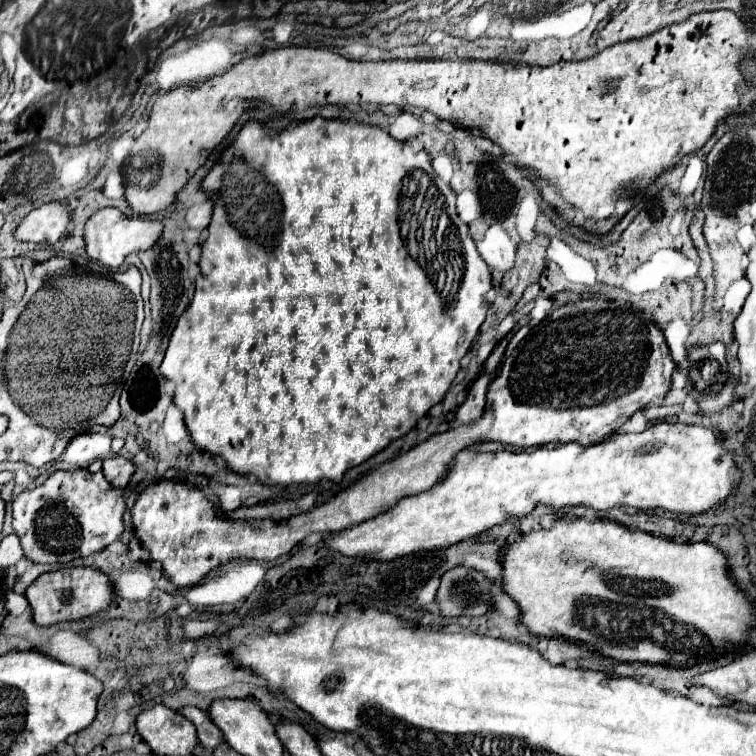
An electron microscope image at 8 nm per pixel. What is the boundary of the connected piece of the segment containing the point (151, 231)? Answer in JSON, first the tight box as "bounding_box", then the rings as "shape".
{"bounding_box":[85,208,163,270],"shape":[[[101,208],[85,222],[87,256],[117,270],[123,264],[127,254],[151,248],[155,240],[159,238],[161,230],[163,230],[163,224],[159,220],[149,220],[149,218],[139,218],[139,216],[127,218],[119,208]]]}

